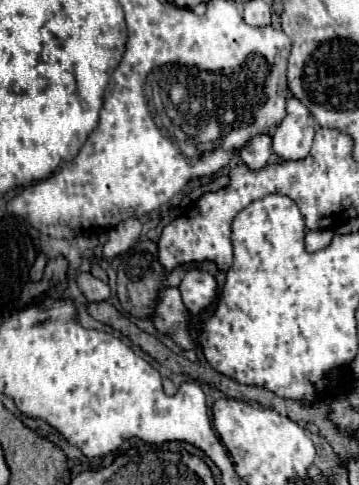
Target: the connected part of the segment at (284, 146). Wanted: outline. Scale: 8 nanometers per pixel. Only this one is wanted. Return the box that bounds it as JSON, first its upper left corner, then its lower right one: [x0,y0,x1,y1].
[273,96,315,160]

